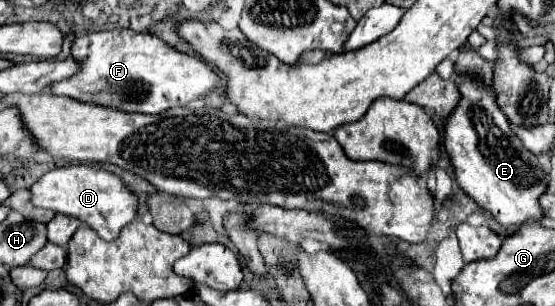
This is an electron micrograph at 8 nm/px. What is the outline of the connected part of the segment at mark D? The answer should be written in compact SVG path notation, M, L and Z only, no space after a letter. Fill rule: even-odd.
M65 166L43 174L31 186L31 204L35 208L53 210L55 214L77 218L81 224L95 230L103 240L115 240L119 230L135 218L137 198L123 186L123 182L101 168Z

